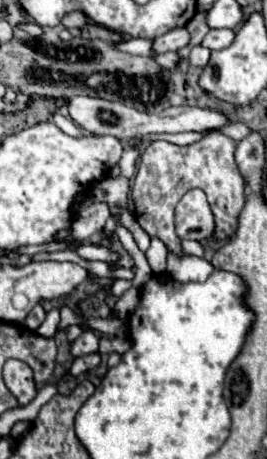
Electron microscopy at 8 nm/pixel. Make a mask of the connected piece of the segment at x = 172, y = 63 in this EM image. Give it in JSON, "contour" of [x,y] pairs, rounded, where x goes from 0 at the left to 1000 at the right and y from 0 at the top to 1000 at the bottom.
{"contour":[[[633,111],[633,115],[596,120],[596,146],[625,150],[625,155],[663,155],[670,142],[678,142],[678,124],[663,111]]]}

